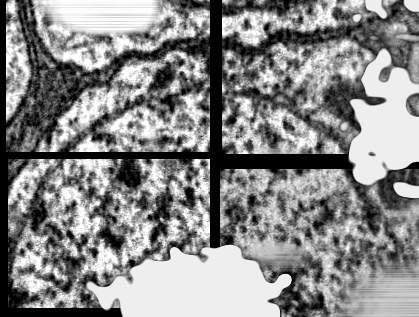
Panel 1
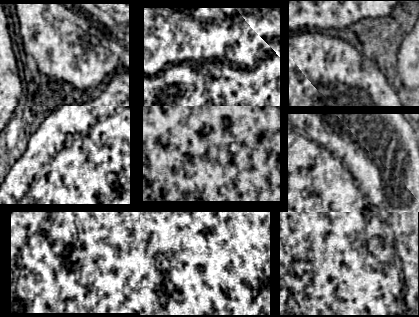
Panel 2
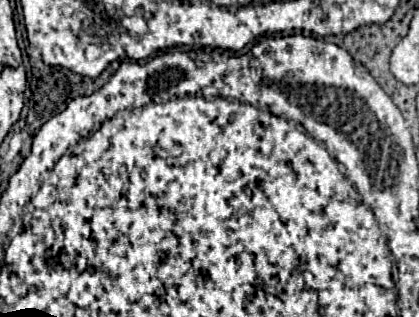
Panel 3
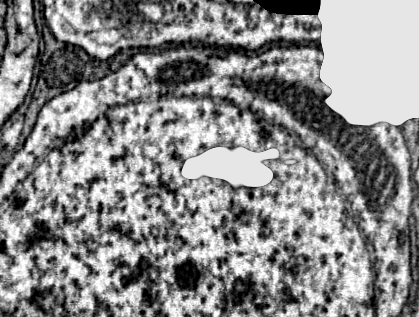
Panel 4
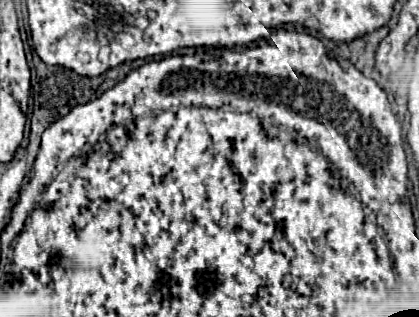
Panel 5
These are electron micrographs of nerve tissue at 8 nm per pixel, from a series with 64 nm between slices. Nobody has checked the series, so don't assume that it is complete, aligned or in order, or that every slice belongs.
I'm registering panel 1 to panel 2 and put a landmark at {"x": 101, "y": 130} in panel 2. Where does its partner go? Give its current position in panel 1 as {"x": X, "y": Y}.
{"x": 110, "y": 126}

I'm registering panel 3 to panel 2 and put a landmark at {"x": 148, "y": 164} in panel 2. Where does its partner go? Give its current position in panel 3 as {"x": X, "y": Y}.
{"x": 140, "y": 169}

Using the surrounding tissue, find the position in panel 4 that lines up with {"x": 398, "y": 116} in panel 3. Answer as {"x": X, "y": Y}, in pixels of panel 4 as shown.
{"x": 402, "y": 141}

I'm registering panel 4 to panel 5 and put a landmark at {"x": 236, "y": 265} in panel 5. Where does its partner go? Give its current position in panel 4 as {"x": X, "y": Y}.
{"x": 218, "y": 261}

